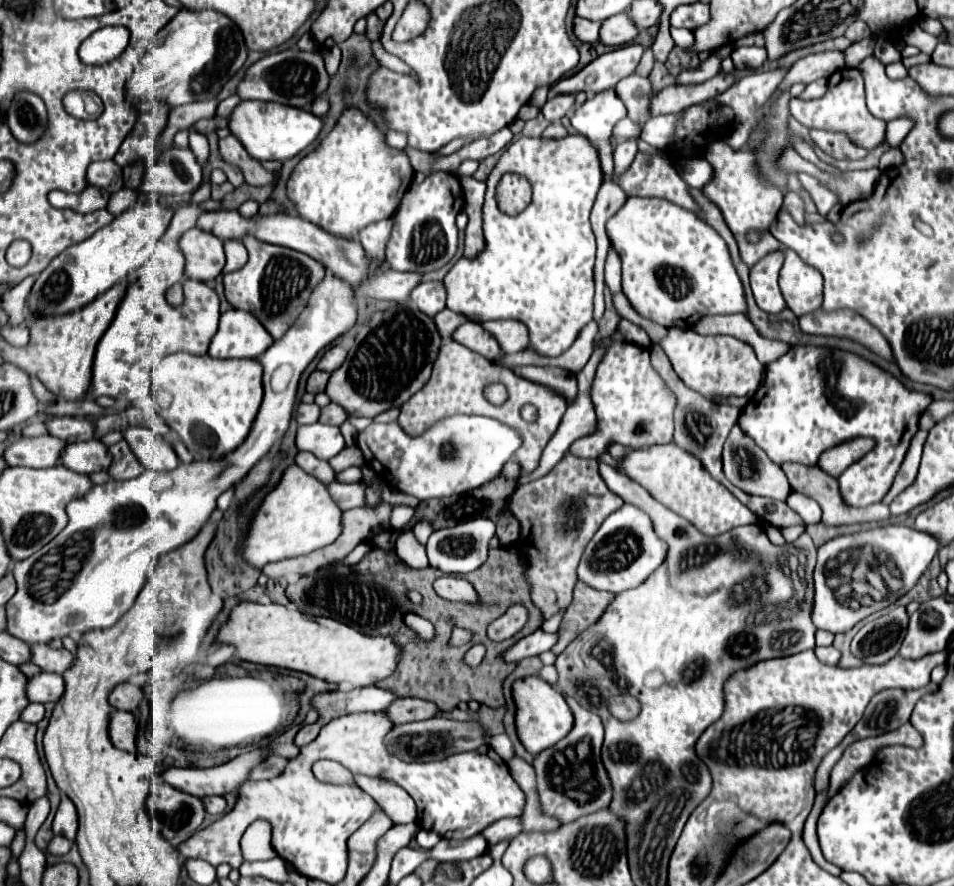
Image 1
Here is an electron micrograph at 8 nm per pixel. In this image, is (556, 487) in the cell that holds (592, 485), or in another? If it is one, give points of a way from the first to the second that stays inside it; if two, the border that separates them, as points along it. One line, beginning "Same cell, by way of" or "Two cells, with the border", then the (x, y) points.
Same cell, by way of (574, 489)

